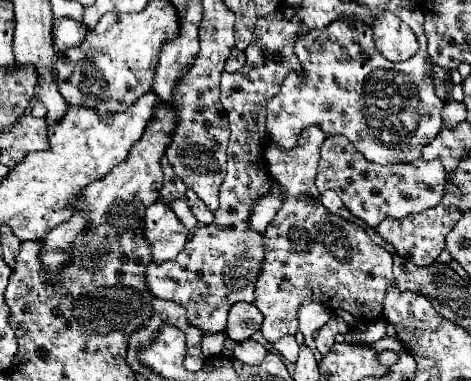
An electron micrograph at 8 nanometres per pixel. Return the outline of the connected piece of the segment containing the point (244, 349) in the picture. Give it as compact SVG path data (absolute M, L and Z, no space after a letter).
M245 339L241 343L235 345L233 349L233 357L247 363L247 365L259 365L267 355L267 349L259 343L255 343L253 339Z

